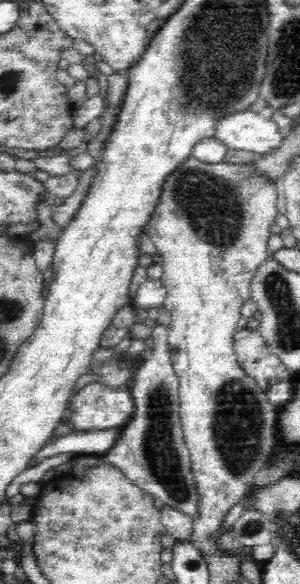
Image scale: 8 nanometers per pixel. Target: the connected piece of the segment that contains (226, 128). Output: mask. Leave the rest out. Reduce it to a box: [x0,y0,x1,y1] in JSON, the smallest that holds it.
[212,109,284,156]

